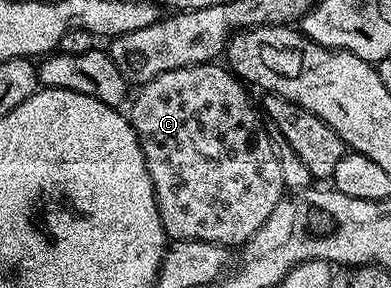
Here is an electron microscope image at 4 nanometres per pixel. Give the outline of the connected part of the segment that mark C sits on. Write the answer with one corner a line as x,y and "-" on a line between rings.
190,65
157,75
157,79
136,92
139,94
135,102
134,97
130,102
129,120
145,155
145,167
153,179
161,223
168,238
239,247
257,232
269,215
273,215
273,209
285,196
285,190
281,179
281,158
275,154
263,130
264,118
256,102
255,105
251,102
248,86
230,68
220,65

